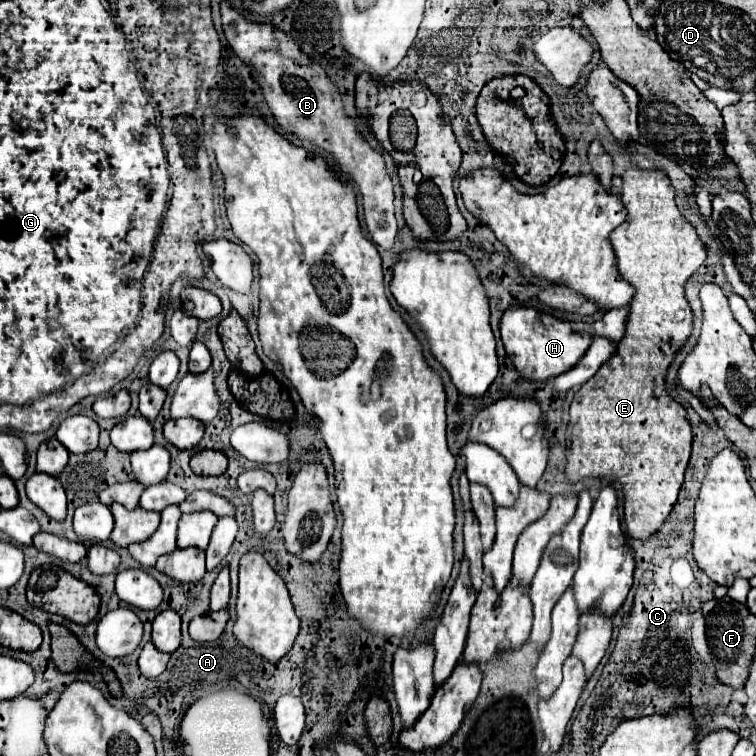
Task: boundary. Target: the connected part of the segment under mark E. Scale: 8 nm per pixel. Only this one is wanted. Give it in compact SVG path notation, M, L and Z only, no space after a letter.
M630 168L626 170L622 182L622 200L628 210L628 218L610 234L610 240L616 252L618 270L624 280L636 286L636 294L630 302L626 336L618 344L618 354L574 394L570 406L570 424L566 430L566 438L572 438L566 452L566 476L572 482L582 480L584 476L608 476L612 480L618 480L624 490L628 536L646 540L664 524L672 512L690 458L690 422L686 418L684 406L676 402L666 390L666 372L678 350L688 342L692 334L694 316L684 296L684 284L706 260L706 246L690 222L676 208L676 192L662 170L648 172Z

